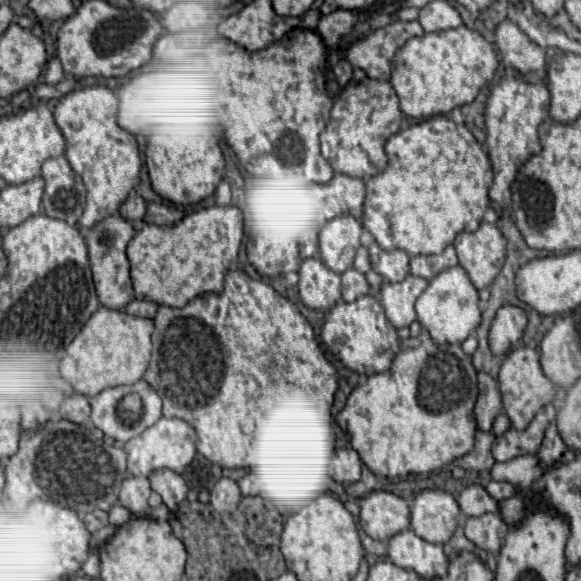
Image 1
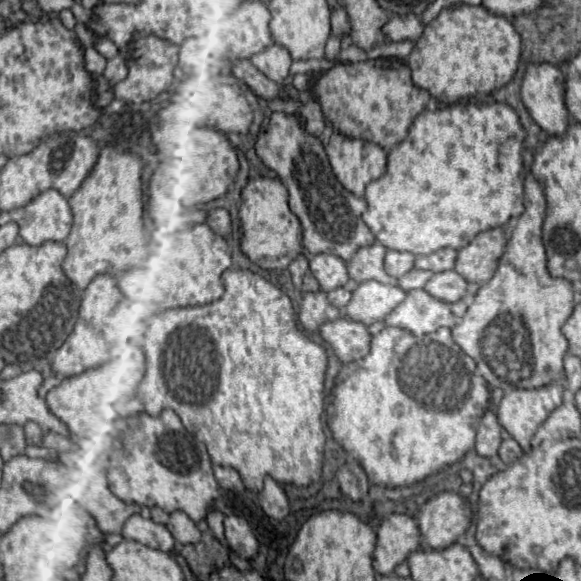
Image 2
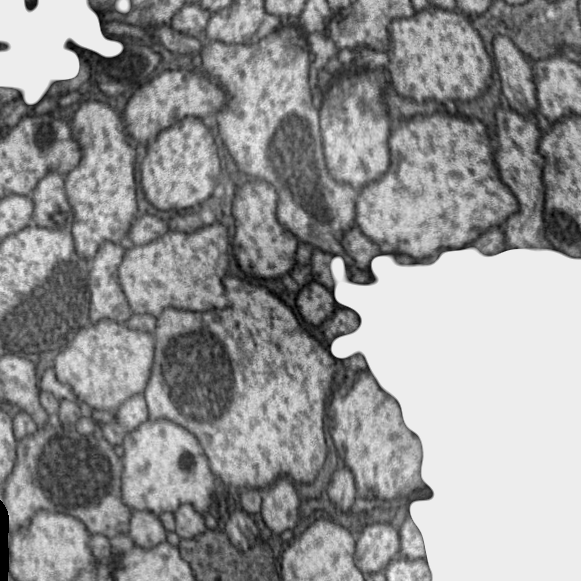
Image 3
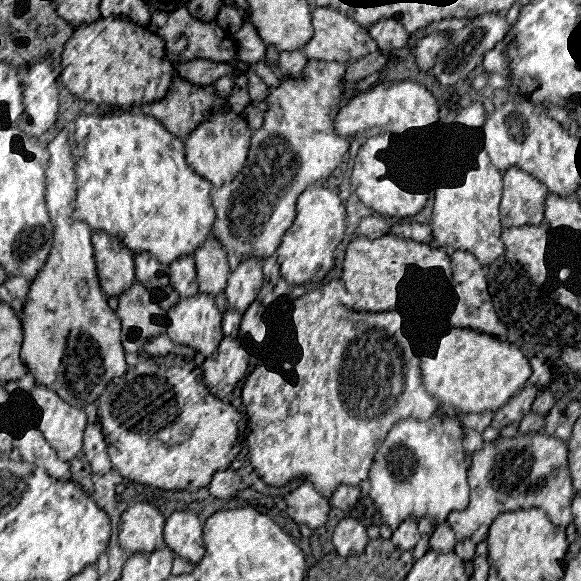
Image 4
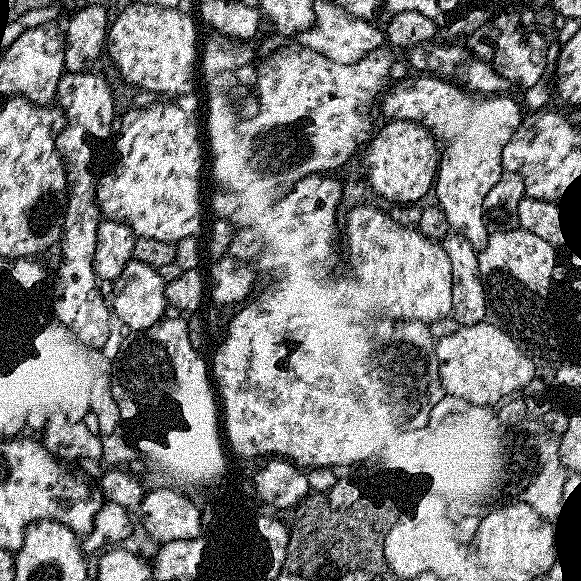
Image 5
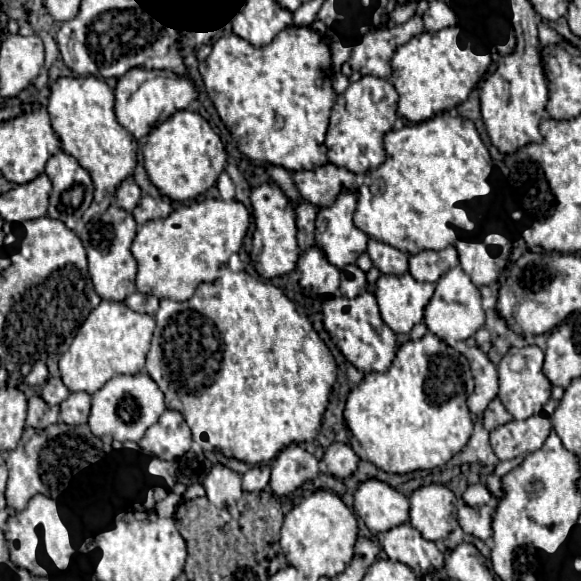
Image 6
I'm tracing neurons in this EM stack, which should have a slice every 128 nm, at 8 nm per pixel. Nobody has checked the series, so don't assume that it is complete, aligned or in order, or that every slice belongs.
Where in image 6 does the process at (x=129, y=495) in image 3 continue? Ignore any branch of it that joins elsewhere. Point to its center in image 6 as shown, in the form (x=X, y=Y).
(x=171, y=438)

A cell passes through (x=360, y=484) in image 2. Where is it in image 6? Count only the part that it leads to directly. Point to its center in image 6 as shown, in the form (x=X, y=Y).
(x=342, y=461)

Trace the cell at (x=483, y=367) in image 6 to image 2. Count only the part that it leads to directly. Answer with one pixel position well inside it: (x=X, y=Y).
(x=488, y=439)

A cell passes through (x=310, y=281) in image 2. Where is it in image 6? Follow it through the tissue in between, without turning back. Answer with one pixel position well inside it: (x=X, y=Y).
(x=307, y=213)

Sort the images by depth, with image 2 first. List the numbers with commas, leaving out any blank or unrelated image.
2, 4, 3, 5, 1, 6

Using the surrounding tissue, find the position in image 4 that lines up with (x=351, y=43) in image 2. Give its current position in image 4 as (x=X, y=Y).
(x=225, y=46)

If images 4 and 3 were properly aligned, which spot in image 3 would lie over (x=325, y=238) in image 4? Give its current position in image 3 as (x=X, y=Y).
(x=245, y=238)

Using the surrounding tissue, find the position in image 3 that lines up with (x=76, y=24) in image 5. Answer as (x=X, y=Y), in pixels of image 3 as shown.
(x=514, y=46)

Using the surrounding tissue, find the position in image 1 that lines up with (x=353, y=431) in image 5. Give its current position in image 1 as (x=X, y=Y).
(x=223, y=432)

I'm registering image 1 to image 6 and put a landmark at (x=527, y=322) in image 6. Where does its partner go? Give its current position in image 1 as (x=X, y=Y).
(x=527, y=322)

